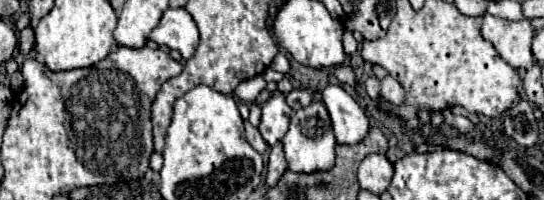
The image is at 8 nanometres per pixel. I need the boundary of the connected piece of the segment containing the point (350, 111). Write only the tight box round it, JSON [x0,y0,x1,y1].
[322,85,368,145]

